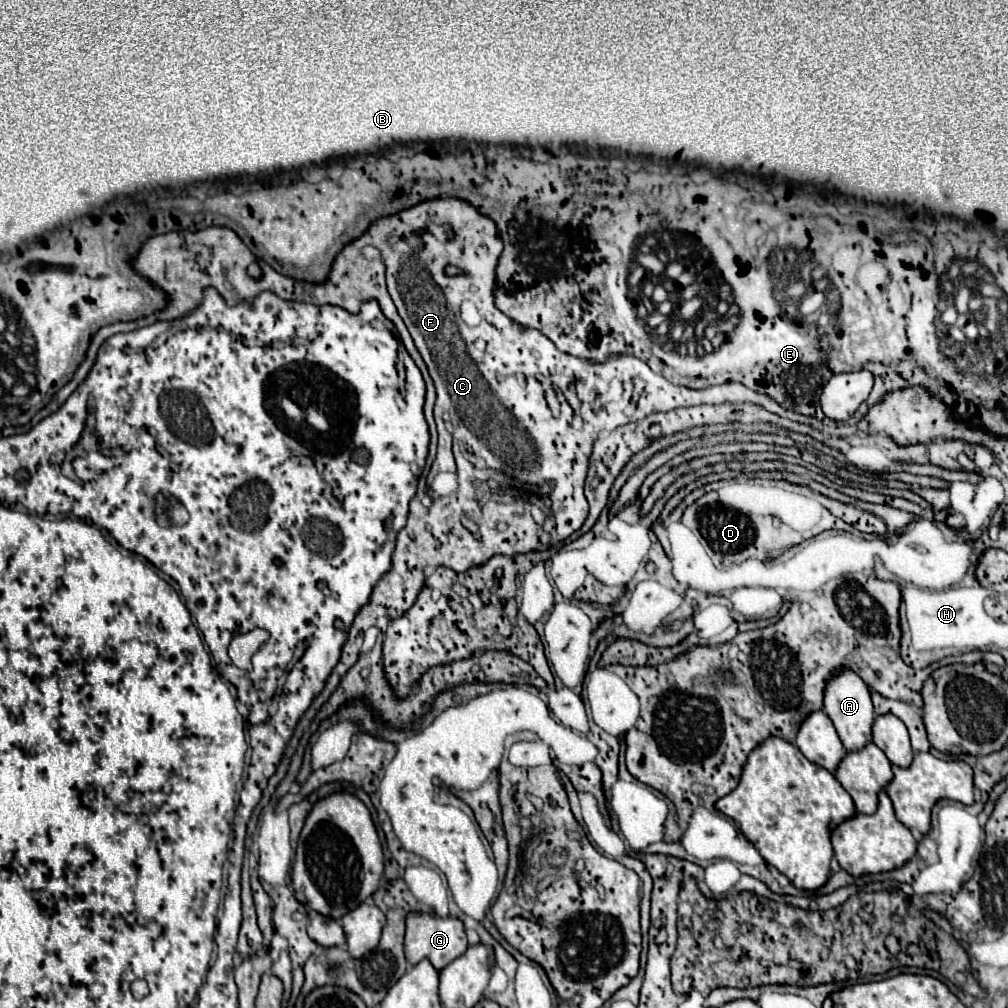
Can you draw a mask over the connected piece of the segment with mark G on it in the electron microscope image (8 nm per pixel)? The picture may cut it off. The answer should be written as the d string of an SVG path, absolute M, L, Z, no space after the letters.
M408 915L406 919L406 941L404 941L404 953L406 953L406 961L410 965L420 963L422 959L428 959L432 963L432 967L436 971L444 969L450 961L458 959L460 955L464 955L464 951L468 949L468 941L466 941L466 931L462 921L446 917L446 919L438 919L434 915Z

